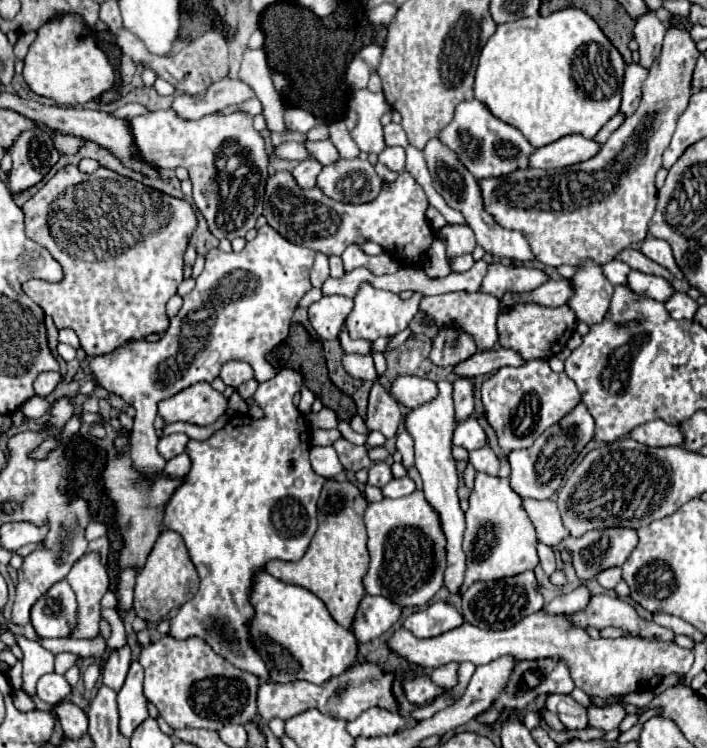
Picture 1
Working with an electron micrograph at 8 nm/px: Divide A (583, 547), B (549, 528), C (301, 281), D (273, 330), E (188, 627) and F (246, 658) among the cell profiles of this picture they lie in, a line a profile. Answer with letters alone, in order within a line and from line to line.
A
B
C D
E F

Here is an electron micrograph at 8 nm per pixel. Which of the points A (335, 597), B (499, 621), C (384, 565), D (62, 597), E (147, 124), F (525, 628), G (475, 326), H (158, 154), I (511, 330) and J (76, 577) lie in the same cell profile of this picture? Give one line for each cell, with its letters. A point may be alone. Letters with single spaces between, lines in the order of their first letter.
A
B
C
D
E H
F
G
I
J

